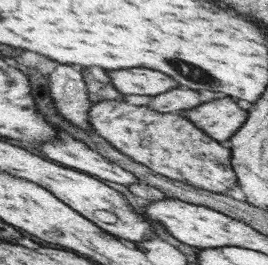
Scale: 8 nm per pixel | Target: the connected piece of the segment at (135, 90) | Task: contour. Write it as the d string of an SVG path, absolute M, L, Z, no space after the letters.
M148 69L108 71L108 77L116 87L116 91L124 95L158 95L178 87L178 83L172 81L168 75L160 71L148 71Z

